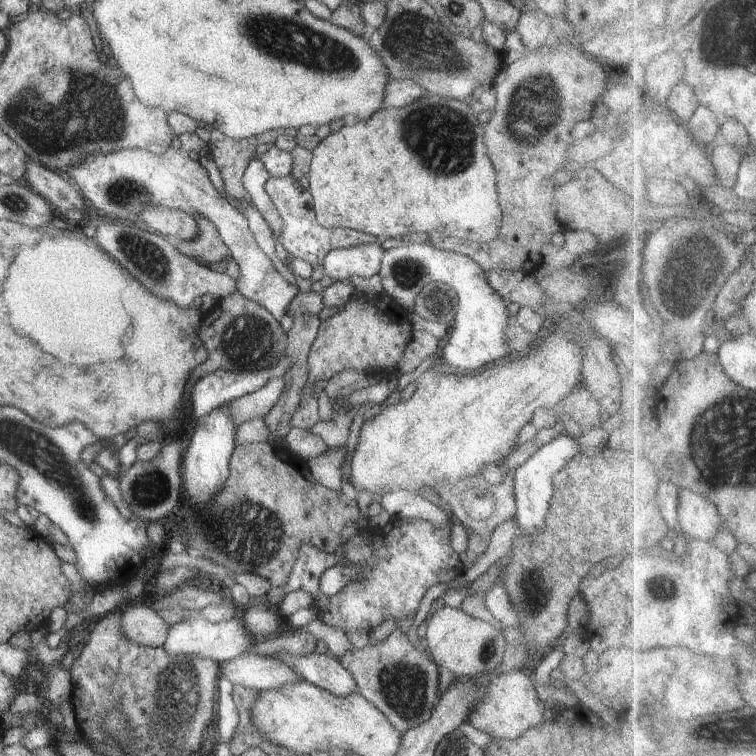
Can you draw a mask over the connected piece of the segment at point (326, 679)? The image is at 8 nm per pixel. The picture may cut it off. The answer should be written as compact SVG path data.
M282 652L282 656L270 656L288 664L304 681L315 684L338 697L358 693L359 688L349 670L342 666L338 657L325 653L297 654Z

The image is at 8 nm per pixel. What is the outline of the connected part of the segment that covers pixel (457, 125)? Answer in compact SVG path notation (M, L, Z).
M427 93L422 100L416 100L410 106L402 108L380 109L375 111L368 120L358 120L355 125L343 126L338 132L331 133L327 138L320 141L320 144L311 151L312 160L310 164L310 180L308 190L312 194L313 207L318 224L324 228L343 228L360 231L380 240L386 238L400 238L408 240L416 232L425 232L432 234L434 231L444 232L446 236L455 237L464 242L472 241L490 241L498 237L501 232L502 214L498 206L498 194L496 194L496 172L492 168L492 162L488 160L486 146L482 142L482 124L478 118L472 114L472 110L460 102L460 100L448 100Z

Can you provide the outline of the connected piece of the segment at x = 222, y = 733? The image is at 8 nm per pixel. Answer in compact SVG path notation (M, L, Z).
M220 676L218 679L218 712L214 726L217 730L218 740L227 745L238 728L239 716L233 697L234 685L230 680Z

